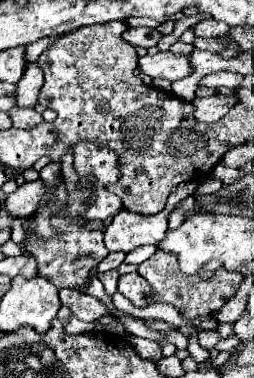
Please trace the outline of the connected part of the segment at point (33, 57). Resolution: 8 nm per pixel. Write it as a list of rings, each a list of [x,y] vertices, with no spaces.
[[[43,38],[43,40],[37,40],[37,42],[33,42],[33,44],[29,44],[27,48],[25,48],[25,56],[27,56],[27,62],[37,62],[37,58],[39,58],[39,54],[49,46],[49,42],[51,42],[51,38]]]

